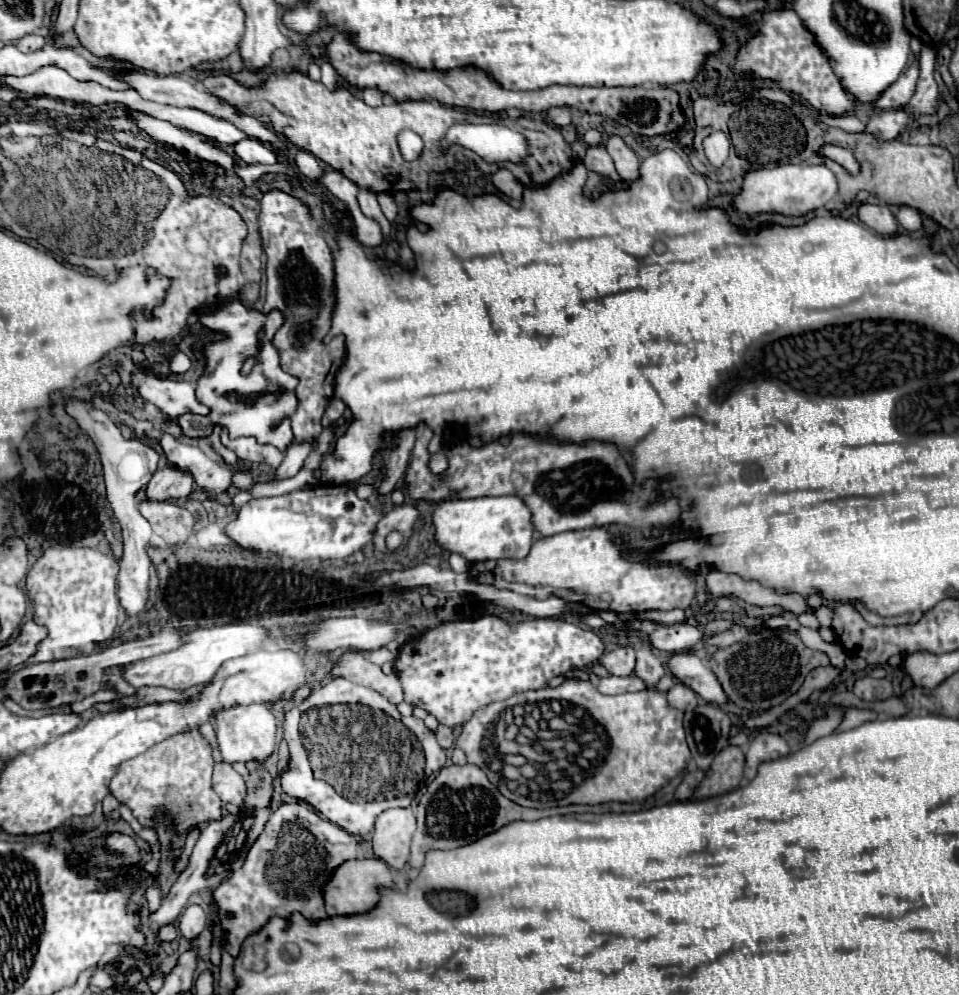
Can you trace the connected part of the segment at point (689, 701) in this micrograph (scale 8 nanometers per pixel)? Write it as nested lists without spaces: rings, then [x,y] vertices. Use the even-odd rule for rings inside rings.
[[[677,682],[677,684],[667,692],[667,700],[669,700],[669,704],[671,704],[673,708],[683,710],[683,712],[693,710],[693,708],[699,704],[697,694],[695,694],[689,686],[685,686],[685,684],[681,684],[681,682]]]

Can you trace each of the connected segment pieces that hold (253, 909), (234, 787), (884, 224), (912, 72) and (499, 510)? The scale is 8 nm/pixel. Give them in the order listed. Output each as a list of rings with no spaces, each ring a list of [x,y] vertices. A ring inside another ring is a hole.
[[[291,802],[279,806],[271,814],[257,842],[251,846],[243,868],[213,890],[221,936],[227,942],[225,950],[237,958],[245,938],[259,932],[269,918],[275,916],[289,920],[295,912],[299,912],[309,922],[329,918],[321,888],[325,888],[341,864],[357,858],[359,846],[355,836],[347,834],[337,824],[319,818],[307,804]]]
[[[227,762],[215,764],[211,786],[223,804],[239,806],[239,804],[243,804],[243,800],[247,796],[247,786],[245,786],[243,776],[239,772],[235,772],[233,766]]]
[[[861,204],[857,216],[863,224],[881,236],[895,236],[899,232],[897,218],[891,214],[887,204]]]
[[[913,64],[909,66],[895,84],[891,84],[887,90],[881,92],[881,96],[871,102],[869,106],[873,108],[879,108],[879,110],[885,110],[885,108],[899,108],[899,106],[905,106],[911,96],[915,94],[915,86],[917,86],[917,78],[919,78],[919,66]]]
[[[487,496],[487,498],[471,498],[471,500],[445,500],[433,514],[435,538],[437,542],[461,556],[469,562],[485,562],[485,560],[499,560],[499,558],[525,558],[533,544],[535,526],[531,522],[533,514],[531,508],[519,496]]]

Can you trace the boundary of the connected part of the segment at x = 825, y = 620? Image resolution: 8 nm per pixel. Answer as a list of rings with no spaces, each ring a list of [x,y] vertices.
[[[822,605],[815,610],[815,616],[817,617],[820,626],[831,627],[833,619],[833,611],[827,606]]]

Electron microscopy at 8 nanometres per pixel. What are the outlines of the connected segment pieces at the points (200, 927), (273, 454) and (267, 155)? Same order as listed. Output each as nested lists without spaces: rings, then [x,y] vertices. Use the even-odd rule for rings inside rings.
[[[187,906],[183,912],[181,912],[181,918],[179,918],[179,932],[183,938],[187,940],[195,940],[199,938],[199,934],[205,930],[207,926],[207,916],[203,912],[201,906]]]
[[[227,434],[221,436],[221,442],[231,448],[239,460],[245,460],[247,464],[267,464],[267,466],[273,466],[277,468],[283,458],[285,458],[285,450],[279,450],[271,444],[259,444],[255,438],[229,438]],[[225,438],[227,438],[227,444],[225,444]]]
[[[243,138],[243,140],[235,142],[233,150],[235,150],[237,158],[241,158],[245,164],[272,165],[276,163],[276,156],[255,138]]]

